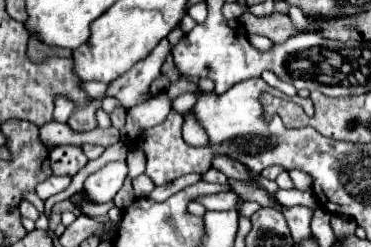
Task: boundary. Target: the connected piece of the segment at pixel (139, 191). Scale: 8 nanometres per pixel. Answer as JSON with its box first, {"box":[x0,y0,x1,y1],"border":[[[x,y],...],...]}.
{"box":[132,174,154,198],"border":[[[142,174],[142,176],[134,178],[134,180],[132,180],[132,184],[134,184],[134,192],[136,192],[136,196],[138,196],[138,198],[148,196],[148,194],[154,190],[154,182],[152,182],[146,174]]]}

